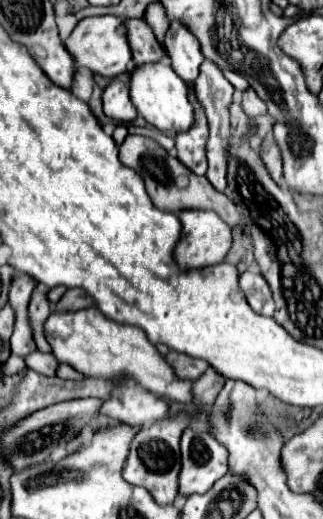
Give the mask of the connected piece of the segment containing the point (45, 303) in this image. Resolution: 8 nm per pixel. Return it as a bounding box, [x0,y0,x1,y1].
[30,285,50,353]

